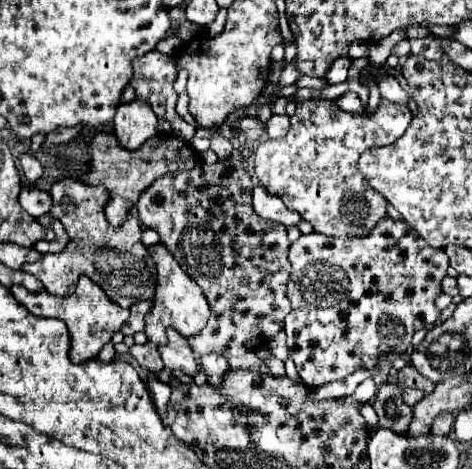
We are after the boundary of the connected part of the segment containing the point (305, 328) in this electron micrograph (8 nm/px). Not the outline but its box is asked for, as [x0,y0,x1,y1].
[284,216,448,388]

